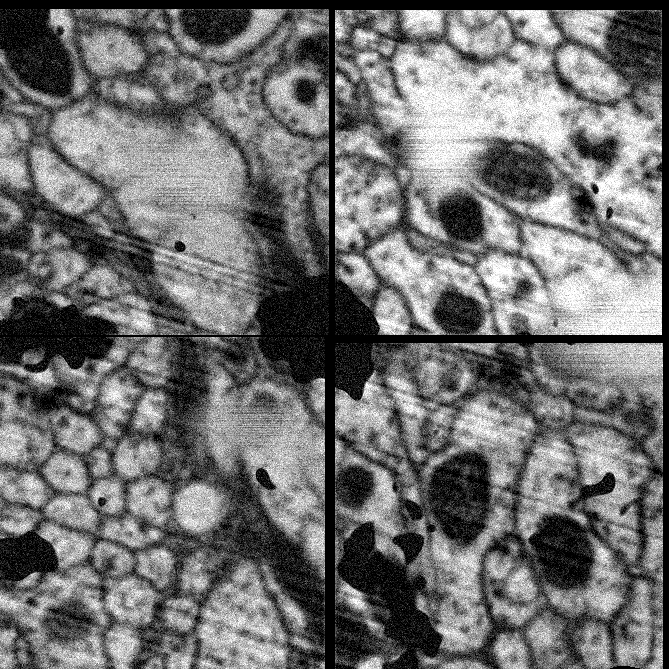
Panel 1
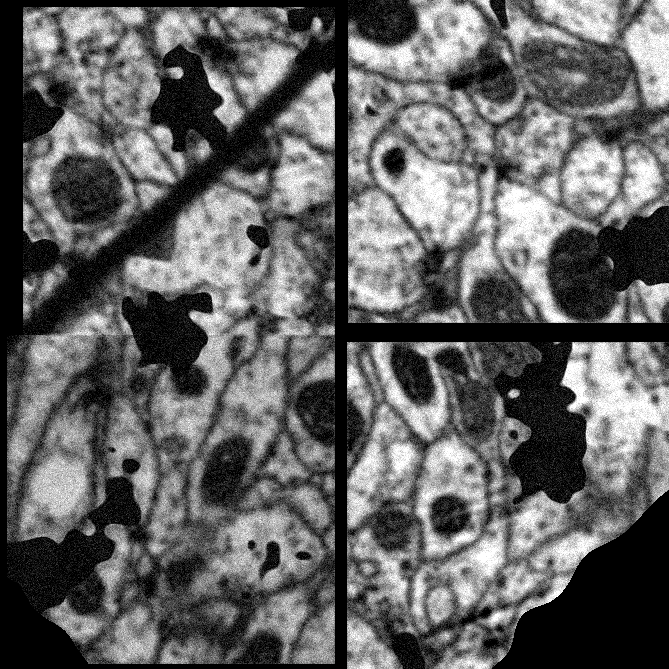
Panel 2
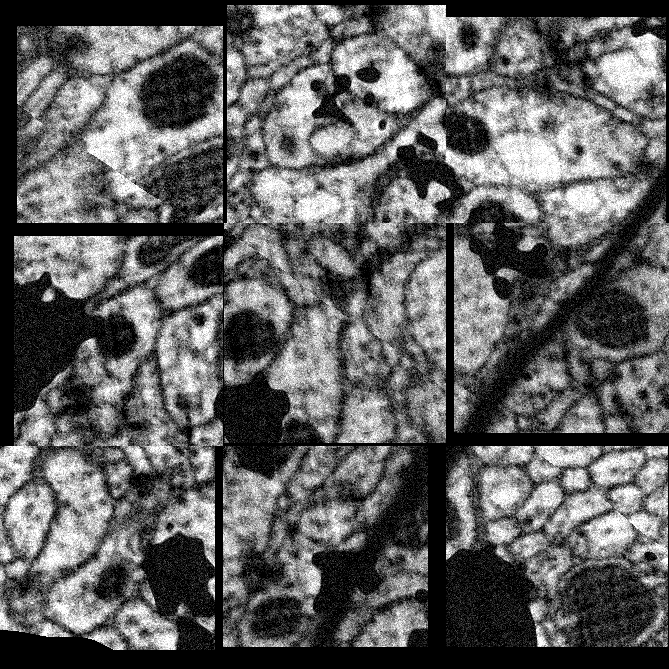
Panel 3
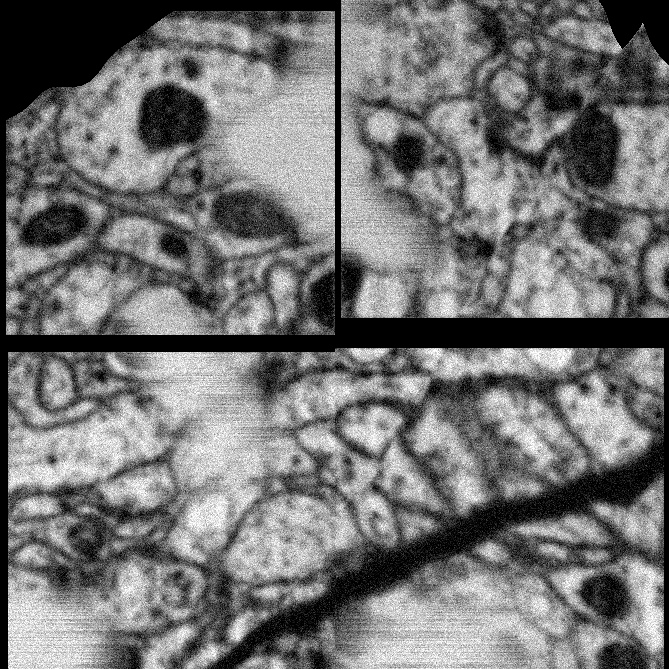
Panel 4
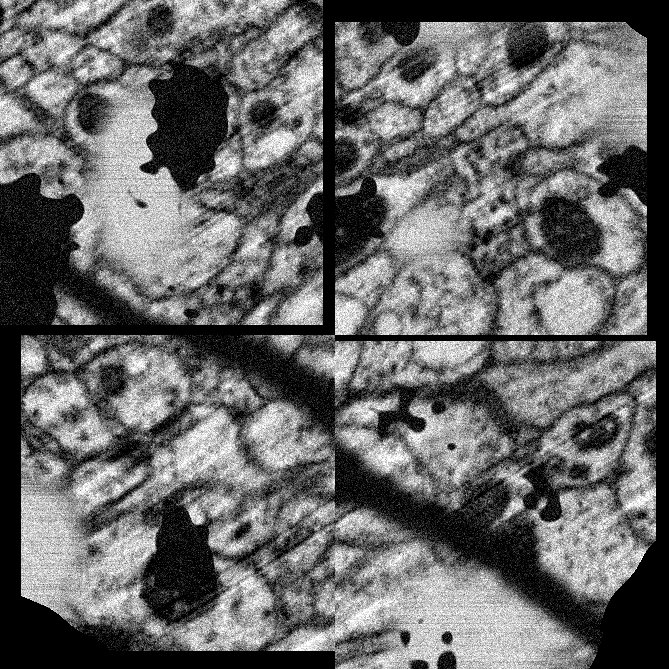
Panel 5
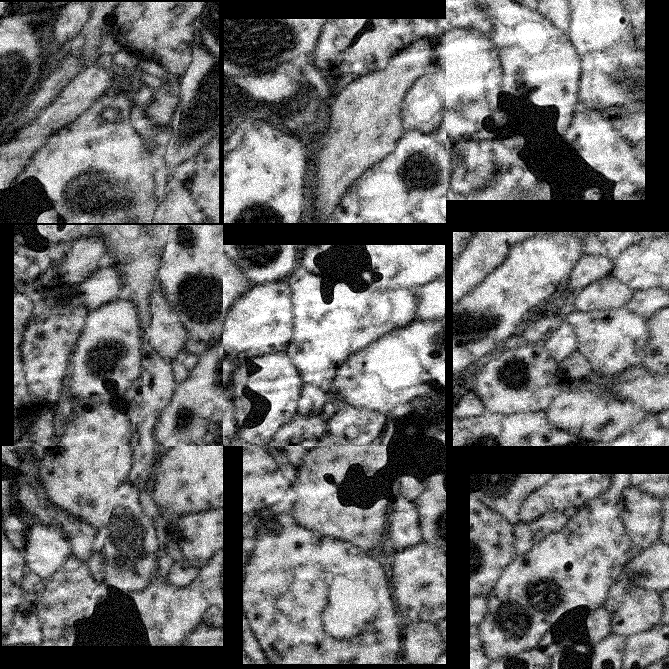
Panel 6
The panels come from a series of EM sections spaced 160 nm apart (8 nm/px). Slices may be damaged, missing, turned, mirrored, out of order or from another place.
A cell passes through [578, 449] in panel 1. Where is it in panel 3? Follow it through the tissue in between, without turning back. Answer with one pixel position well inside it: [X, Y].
[85, 510]

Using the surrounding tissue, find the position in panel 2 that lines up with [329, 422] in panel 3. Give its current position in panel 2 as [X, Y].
[216, 427]

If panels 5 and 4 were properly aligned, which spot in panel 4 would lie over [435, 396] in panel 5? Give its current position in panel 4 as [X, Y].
[527, 359]

